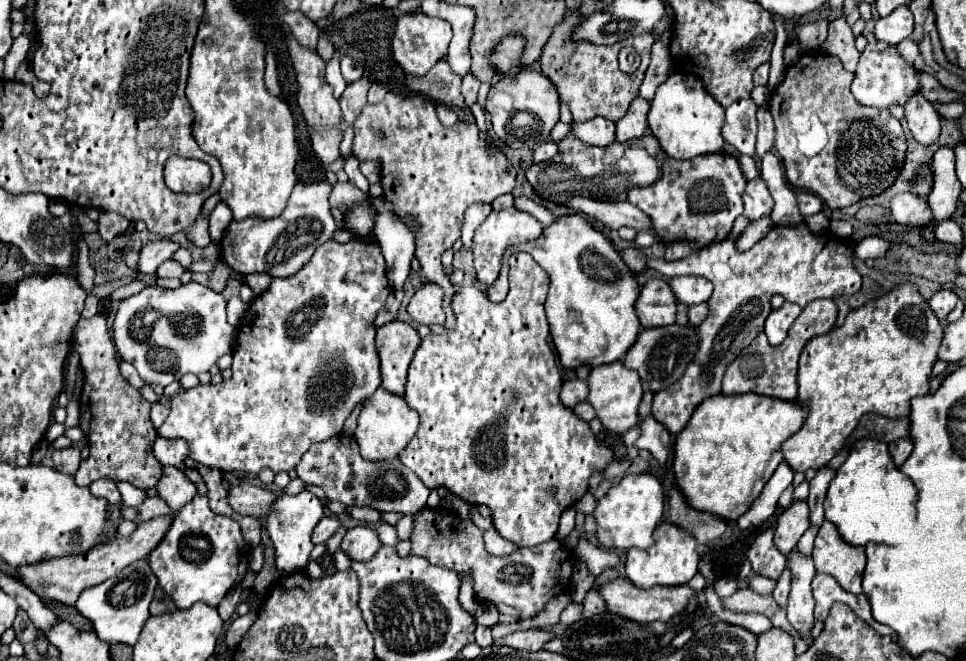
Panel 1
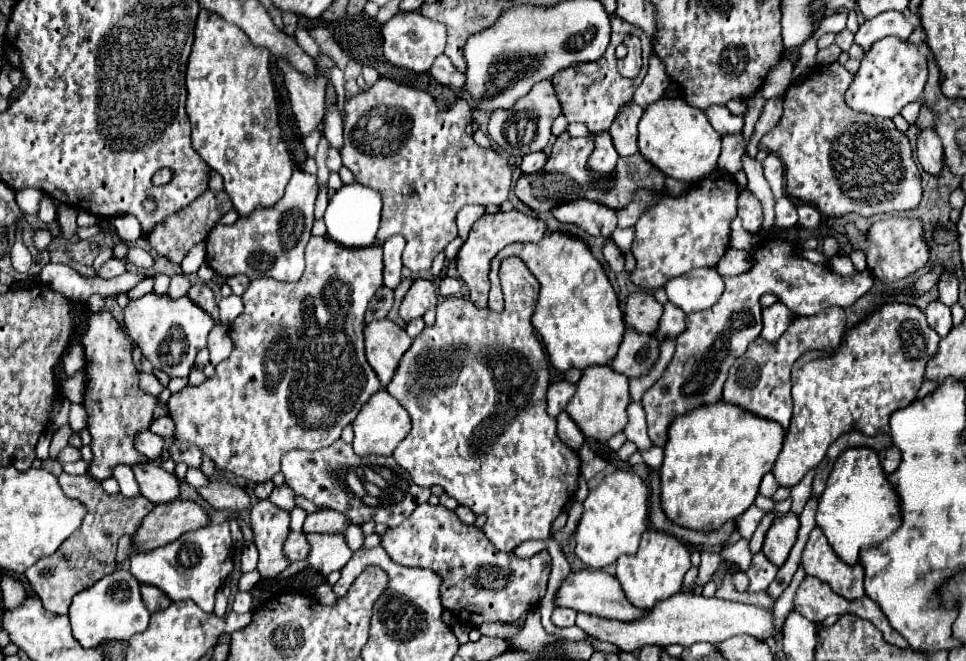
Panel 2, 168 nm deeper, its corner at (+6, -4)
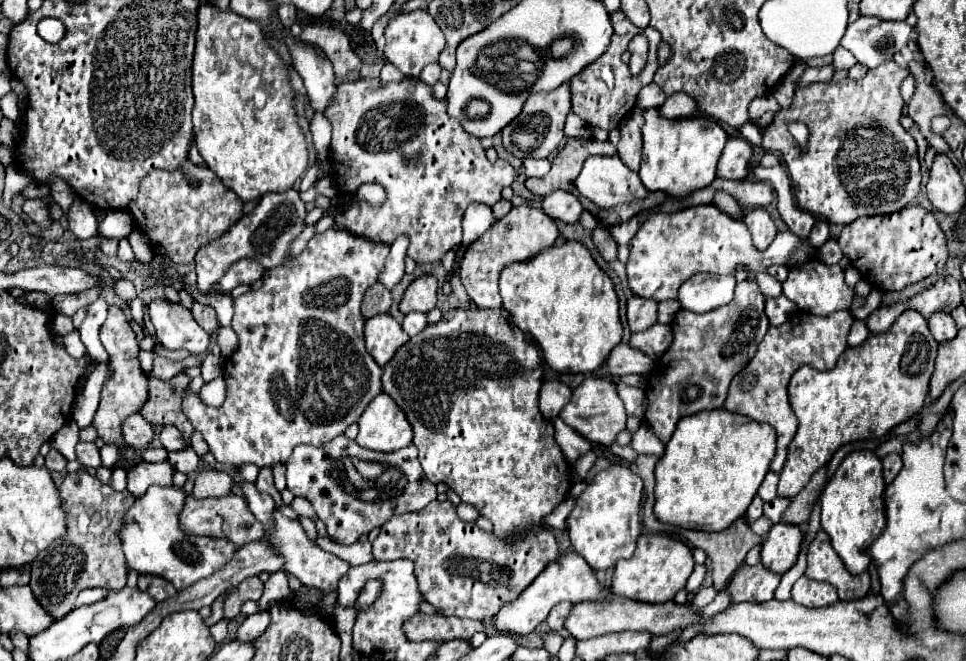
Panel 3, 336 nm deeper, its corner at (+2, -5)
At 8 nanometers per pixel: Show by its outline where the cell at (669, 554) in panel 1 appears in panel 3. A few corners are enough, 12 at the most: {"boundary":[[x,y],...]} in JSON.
{"boundary":[[641,534],[611,590],[669,602],[693,572],[687,544]]}

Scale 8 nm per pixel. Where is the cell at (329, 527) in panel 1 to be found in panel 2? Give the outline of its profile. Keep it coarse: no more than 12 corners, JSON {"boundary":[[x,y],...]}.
{"boundary":[[303,531],[289,533],[285,551],[291,561],[309,555],[309,541]]}

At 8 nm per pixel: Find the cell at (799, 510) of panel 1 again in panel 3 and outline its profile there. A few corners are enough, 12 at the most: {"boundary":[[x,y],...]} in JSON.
{"boundary":[[775,524],[761,546],[763,566],[785,574],[797,562],[803,532]]}

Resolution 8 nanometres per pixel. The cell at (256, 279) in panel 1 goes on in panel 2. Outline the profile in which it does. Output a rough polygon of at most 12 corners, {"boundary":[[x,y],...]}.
{"boundary":[[229,277],[235,295],[243,295],[249,287],[249,277]]}

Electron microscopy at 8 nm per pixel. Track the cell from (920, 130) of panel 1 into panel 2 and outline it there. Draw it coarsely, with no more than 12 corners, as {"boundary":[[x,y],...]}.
{"boundary":[[933,127],[919,129],[917,159],[931,175],[941,171],[943,145]]}

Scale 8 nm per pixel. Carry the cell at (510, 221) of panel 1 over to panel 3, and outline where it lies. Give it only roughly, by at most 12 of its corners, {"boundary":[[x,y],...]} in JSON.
{"boundary":[[511,208],[463,254],[477,308],[501,308],[499,274],[551,248],[543,210]]}

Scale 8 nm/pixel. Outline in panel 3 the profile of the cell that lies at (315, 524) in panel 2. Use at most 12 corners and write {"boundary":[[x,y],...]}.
{"boundary":[[293,498],[291,508],[303,518],[315,520],[311,502],[301,498]]}

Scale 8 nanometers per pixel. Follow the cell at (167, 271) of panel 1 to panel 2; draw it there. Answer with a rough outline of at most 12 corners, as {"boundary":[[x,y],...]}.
{"boundary":[[187,275],[171,277],[167,295],[181,297],[191,289]]}

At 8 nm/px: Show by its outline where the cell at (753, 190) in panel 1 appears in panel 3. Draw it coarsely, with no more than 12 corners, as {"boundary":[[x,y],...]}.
{"boundary":[[763,208],[749,210],[745,224],[757,250],[777,236],[775,222]]}

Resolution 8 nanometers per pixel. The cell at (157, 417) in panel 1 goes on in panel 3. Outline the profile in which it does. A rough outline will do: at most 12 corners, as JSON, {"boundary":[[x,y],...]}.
{"boundary":[[165,426],[159,440],[165,450],[185,450],[183,434]]}

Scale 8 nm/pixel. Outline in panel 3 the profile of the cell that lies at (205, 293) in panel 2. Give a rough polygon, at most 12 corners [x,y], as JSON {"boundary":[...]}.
{"boundary":[[199,302],[193,318],[211,336],[219,330],[215,310]]}

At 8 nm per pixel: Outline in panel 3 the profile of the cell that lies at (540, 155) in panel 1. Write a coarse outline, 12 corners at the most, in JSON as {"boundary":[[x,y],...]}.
{"boundary":[[523,160],[527,176],[541,178],[549,172],[549,160]]}

